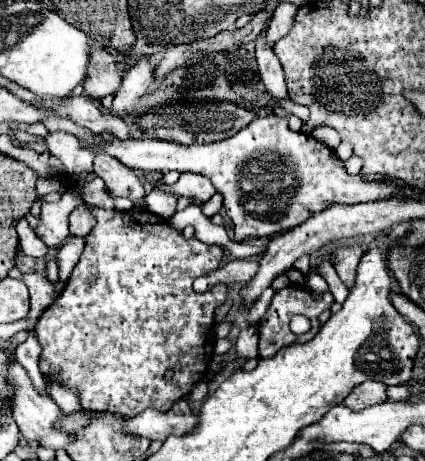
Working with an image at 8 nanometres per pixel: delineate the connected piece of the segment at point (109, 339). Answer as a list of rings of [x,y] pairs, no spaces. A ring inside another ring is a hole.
[[[94,207],[94,217],[96,217],[96,225],[84,239],[86,241],[84,253],[82,253],[78,265],[74,267],[66,287],[56,297],[56,301],[42,313],[42,317],[36,321],[34,335],[36,335],[36,339],[42,347],[40,371],[46,377],[56,377],[56,381],[64,381],[64,385],[68,385],[68,389],[76,389],[76,395],[80,397],[80,403],[84,405],[86,411],[108,411],[108,413],[120,413],[124,417],[134,417],[146,407],[154,407],[158,411],[168,411],[178,399],[182,399],[204,377],[204,373],[210,367],[210,361],[214,357],[214,343],[212,343],[214,309],[226,301],[226,285],[216,285],[206,293],[194,293],[192,281],[196,277],[220,267],[224,251],[222,251],[222,247],[206,245],[198,239],[190,239],[190,241],[184,239],[182,233],[176,231],[174,227],[170,227],[168,221],[160,219],[158,215],[154,215],[150,211],[134,211],[132,209],[132,211],[126,211],[126,213],[120,213],[120,211],[104,211],[104,209]],[[168,369],[174,371],[170,381],[164,377],[164,373]]]

